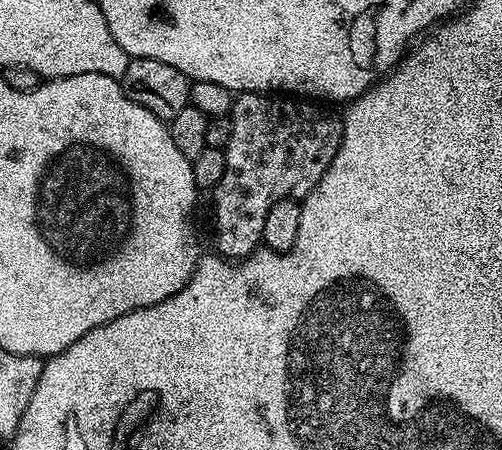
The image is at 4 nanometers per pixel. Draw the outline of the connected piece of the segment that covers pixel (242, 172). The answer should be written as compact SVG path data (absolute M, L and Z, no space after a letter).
M244 92L239 93L232 101L232 129L230 130L230 142L224 149L224 157L226 158L226 171L222 174L222 182L220 188L228 191L228 196L220 196L216 200L216 248L215 251L219 255L229 260L242 260L249 256L250 253L261 247L264 235L262 234L262 226L266 226L266 214L270 214L270 208L279 200L293 199L297 202L303 201L305 196L310 194L310 190L314 190L314 186L318 186L318 182L322 178L322 174L326 174L326 170L330 166L330 162L334 162L334 154L338 154L338 146L342 142L342 124L339 119L336 120L328 112L323 112L321 105L316 102L305 102L300 98L285 98L280 94L267 94L261 92Z

